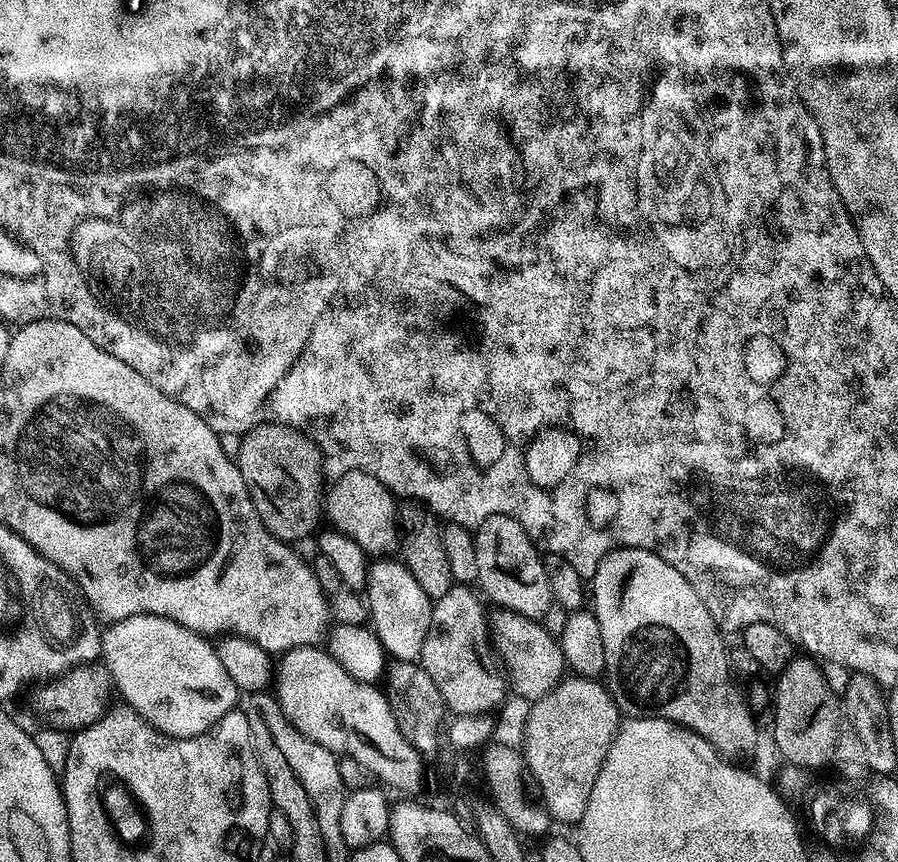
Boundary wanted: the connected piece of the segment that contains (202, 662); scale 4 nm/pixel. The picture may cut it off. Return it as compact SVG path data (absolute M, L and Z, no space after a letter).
M135 616L134 618L126 618L125 620L117 620L109 623L103 629L100 637L100 654L102 663L108 667L112 675L115 691L118 693L127 707L133 710L144 720L148 720L160 732L166 733L167 736L176 736L178 739L187 736L197 736L206 730L210 730L218 722L218 718L222 718L226 713L233 711L238 704L238 690L234 686L234 678L230 678L230 674L226 674L226 669L222 667L222 662L218 662L218 654L215 647L211 643L207 644L205 637L198 632L191 632L186 626L182 626L178 622L174 622L170 618L162 618L161 616Z

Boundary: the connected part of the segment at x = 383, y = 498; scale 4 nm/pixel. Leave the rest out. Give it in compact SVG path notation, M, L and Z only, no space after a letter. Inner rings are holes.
M350 470L342 474L337 480L331 481L330 487L332 489L329 492L327 489L326 492L326 516L332 519L329 521L333 527L342 534L354 538L354 542L358 542L358 546L362 546L362 550L373 557L384 558L397 551L401 538L401 533L398 531L398 500L389 488L382 486L378 478L362 470Z

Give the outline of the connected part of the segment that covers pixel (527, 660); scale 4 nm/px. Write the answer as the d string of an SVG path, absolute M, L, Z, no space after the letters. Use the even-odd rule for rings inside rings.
M503 610L495 613L497 616L490 620L490 632L496 639L496 648L504 659L507 679L510 688L517 692L525 702L540 700L546 694L550 694L560 685L566 676L564 655L560 649L559 639L551 636L543 623L531 620L522 614L514 614Z

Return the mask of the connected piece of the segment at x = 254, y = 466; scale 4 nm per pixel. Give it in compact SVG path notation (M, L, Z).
M259 424L243 433L236 461L258 516L275 537L292 544L317 529L318 518L322 516L322 461L316 444L307 435L285 424Z

